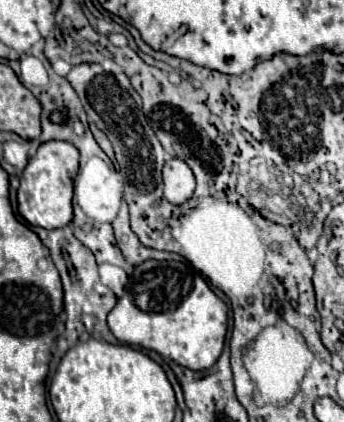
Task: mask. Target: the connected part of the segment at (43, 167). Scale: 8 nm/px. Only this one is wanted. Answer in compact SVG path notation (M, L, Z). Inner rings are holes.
M67 141L41 143L21 175L21 185L17 191L17 209L21 217L27 223L43 229L57 229L69 225L73 219L71 197L77 167L79 167L79 151L71 143Z

